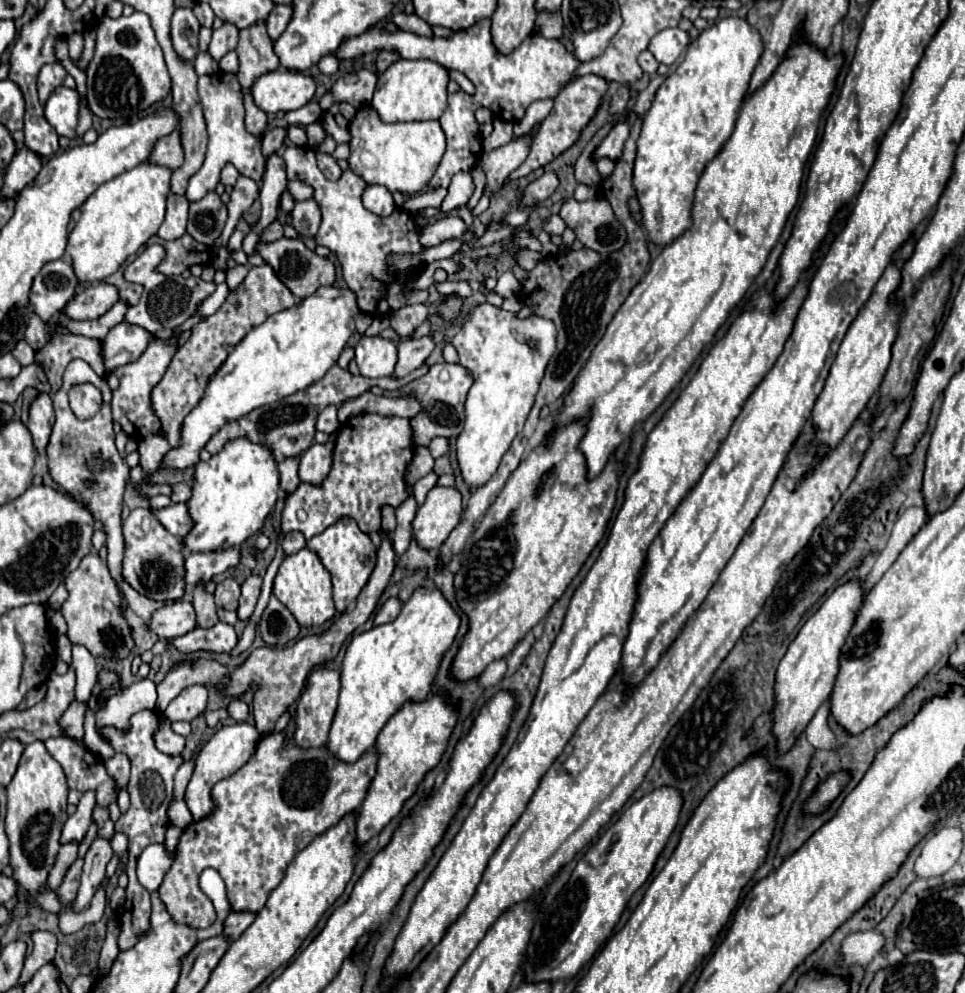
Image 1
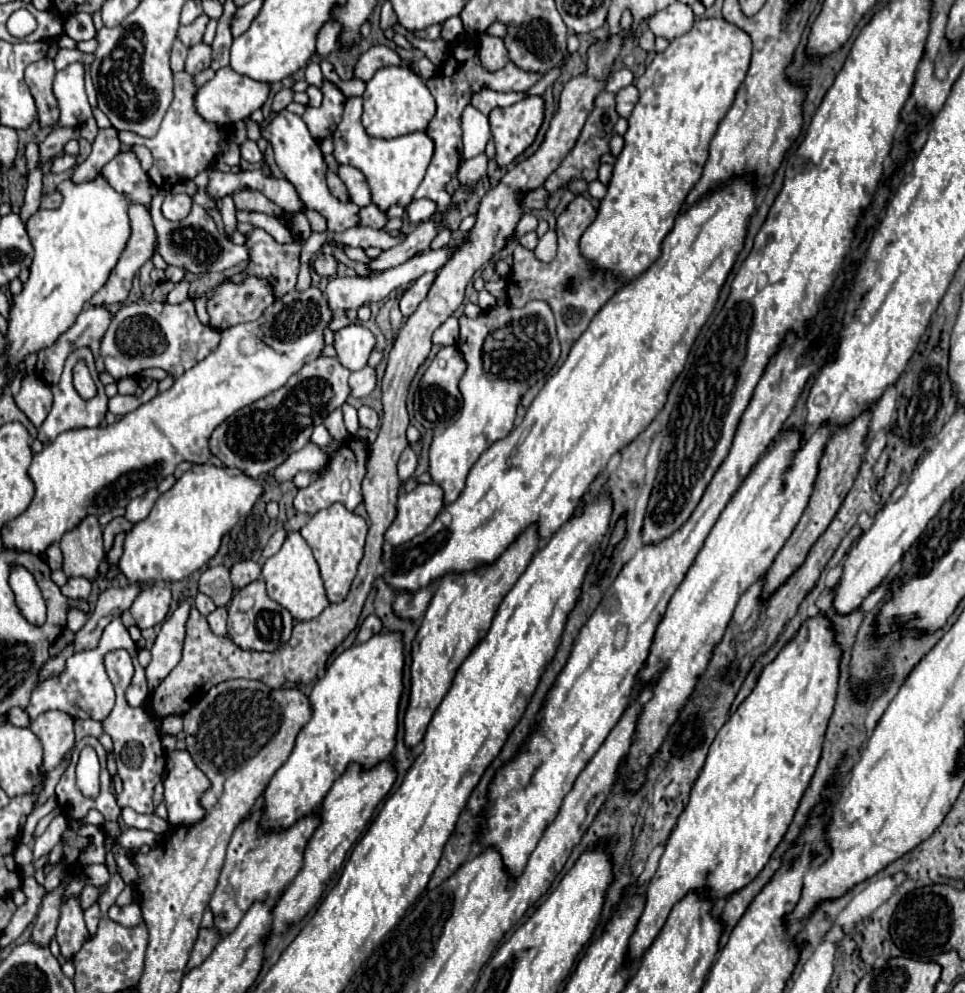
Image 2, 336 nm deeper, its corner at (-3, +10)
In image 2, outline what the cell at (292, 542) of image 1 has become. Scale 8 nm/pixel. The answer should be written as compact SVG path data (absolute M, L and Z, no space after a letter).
M277 529L275 533L273 533L273 537L269 539L269 543L267 543L267 547L263 549L263 557L271 557L271 555L275 555L279 549L281 549L281 545L285 543L285 539L287 539L287 531L285 529Z

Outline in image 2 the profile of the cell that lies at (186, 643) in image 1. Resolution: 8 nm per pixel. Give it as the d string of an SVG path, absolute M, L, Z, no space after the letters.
M217 607L213 613L209 613L207 621L215 635L227 635L227 609L225 607Z

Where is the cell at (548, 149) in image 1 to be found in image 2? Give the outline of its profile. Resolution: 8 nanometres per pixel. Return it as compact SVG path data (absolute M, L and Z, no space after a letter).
M539 95L525 97L505 109L493 109L489 113L489 123L497 145L497 163L509 165L515 157L519 157L535 141L543 119L545 99Z

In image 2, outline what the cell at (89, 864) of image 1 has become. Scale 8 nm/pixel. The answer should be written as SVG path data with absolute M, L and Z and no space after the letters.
M71 895L61 907L61 919L57 925L57 941L61 945L63 957L73 957L81 945L87 941L89 933L83 921L83 907L79 895Z

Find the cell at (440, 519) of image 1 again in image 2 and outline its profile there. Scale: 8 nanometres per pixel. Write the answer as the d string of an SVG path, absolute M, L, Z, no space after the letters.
M435 483L417 485L411 493L401 493L397 501L397 517L385 533L391 545L403 545L411 537L423 533L443 509L443 489Z

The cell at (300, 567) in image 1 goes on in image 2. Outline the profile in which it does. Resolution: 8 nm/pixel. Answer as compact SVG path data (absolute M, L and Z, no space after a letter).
M297 531L287 535L287 541L283 543L281 551L265 561L263 579L267 583L267 595L279 605L283 605L297 621L315 619L329 605L325 585L319 573L319 565L311 553L311 547Z

